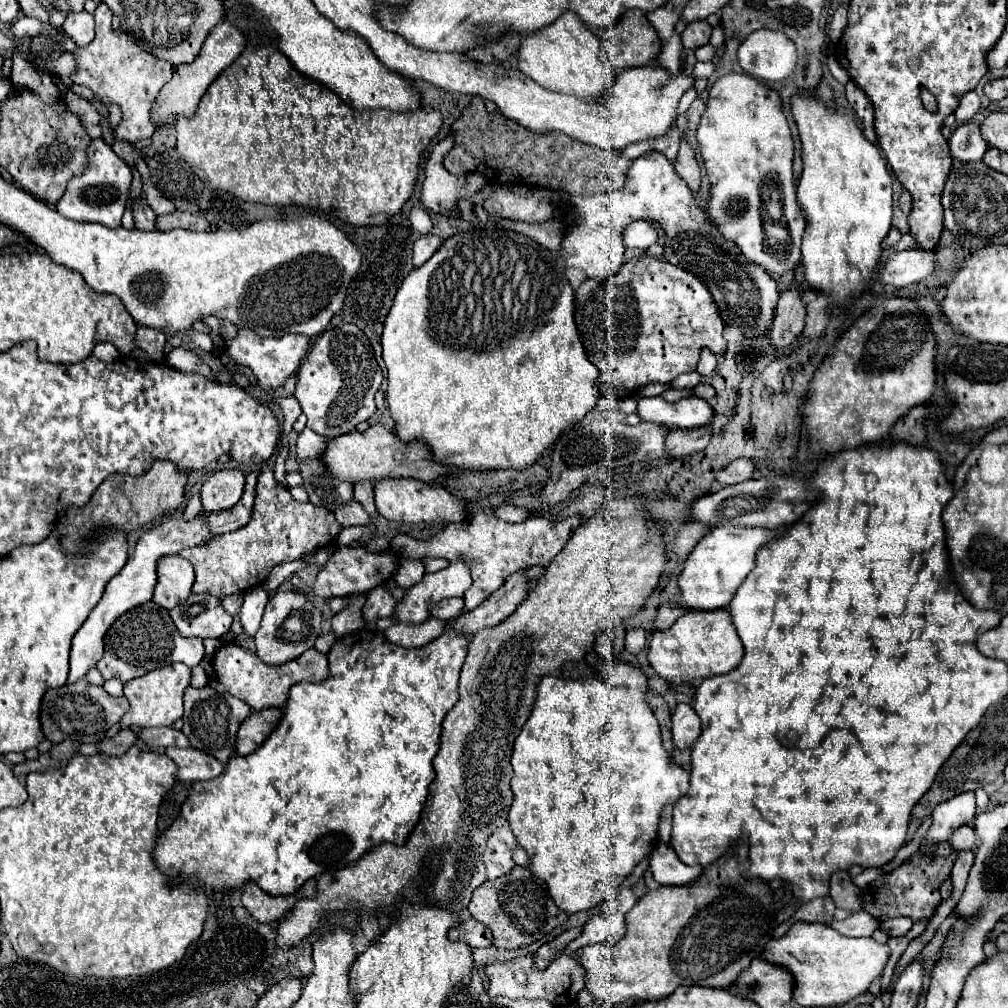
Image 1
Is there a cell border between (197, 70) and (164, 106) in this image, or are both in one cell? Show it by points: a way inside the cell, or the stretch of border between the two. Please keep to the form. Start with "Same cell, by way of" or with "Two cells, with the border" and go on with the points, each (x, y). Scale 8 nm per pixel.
Same cell, by way of (184, 90)

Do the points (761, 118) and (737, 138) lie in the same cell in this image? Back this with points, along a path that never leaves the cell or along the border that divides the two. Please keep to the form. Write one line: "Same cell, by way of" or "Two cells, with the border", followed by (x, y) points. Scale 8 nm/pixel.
Same cell, by way of (750, 129)

